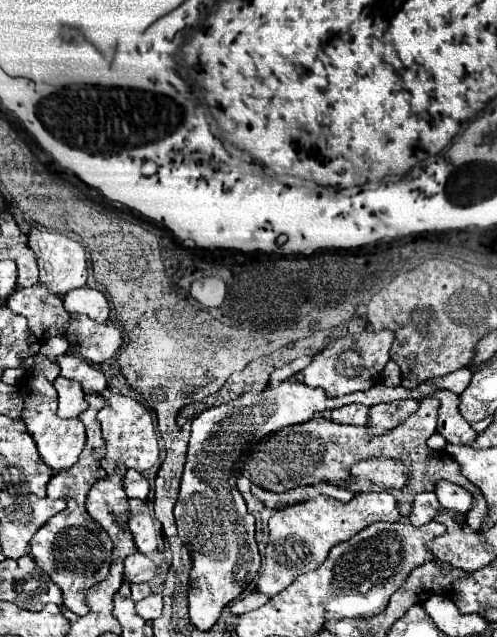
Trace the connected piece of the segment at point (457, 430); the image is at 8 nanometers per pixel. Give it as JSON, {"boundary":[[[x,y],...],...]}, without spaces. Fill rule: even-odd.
{"boundary":[[[435,390],[429,394],[429,398],[439,400],[439,418],[437,418],[437,432],[449,442],[449,444],[465,444],[477,438],[477,432],[471,428],[471,424],[461,416],[457,404],[459,396],[449,390]]]}

